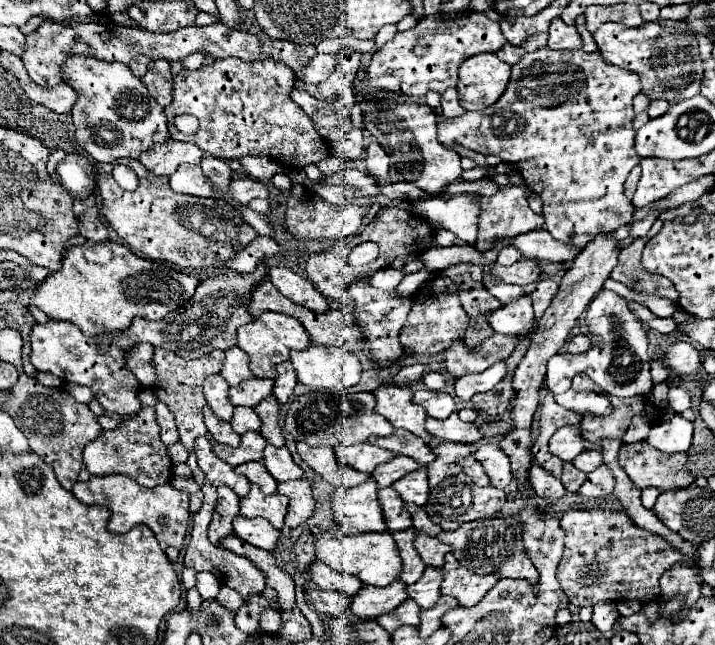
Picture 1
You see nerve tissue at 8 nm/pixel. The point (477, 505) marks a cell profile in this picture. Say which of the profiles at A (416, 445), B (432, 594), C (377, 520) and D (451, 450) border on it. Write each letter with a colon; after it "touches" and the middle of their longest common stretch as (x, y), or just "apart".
A: apart
B: apart
C: apart
D: touches (445, 478)

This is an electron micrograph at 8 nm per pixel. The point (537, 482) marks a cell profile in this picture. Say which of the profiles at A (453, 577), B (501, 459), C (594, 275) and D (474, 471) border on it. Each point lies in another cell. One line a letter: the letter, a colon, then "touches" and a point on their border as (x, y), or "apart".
A: apart
B: apart
C: touches (528, 468)
D: apart

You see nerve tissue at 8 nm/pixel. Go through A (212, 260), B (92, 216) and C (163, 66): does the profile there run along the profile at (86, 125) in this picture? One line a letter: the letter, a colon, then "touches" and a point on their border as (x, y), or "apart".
A: touches (109, 162)
B: apart
C: touches (151, 94)

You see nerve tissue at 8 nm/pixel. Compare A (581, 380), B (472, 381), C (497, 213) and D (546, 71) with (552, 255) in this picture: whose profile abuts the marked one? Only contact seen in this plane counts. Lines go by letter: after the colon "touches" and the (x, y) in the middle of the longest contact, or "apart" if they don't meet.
A: apart
B: apart
C: touches (524, 231)
D: touches (558, 241)

